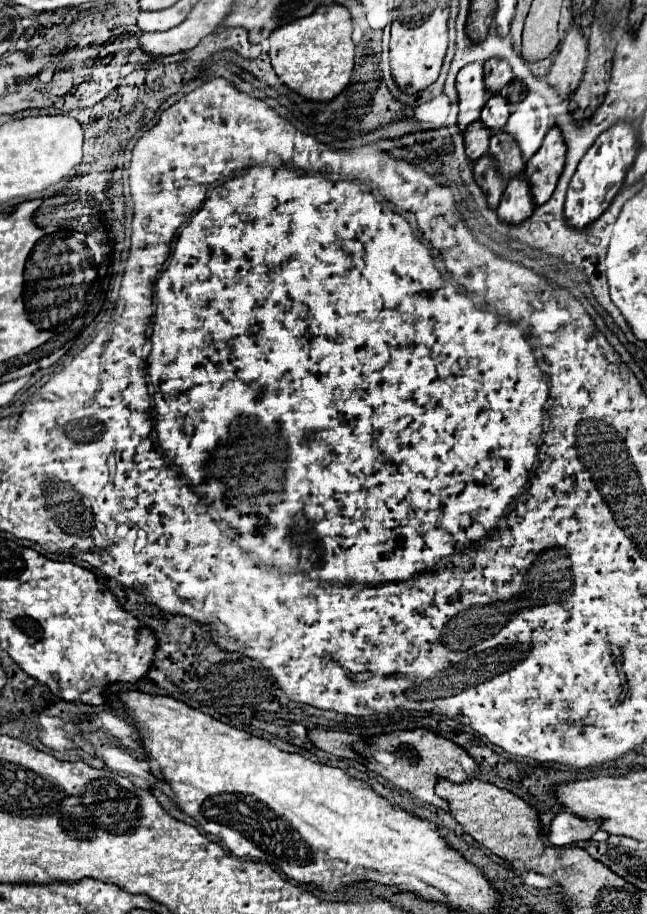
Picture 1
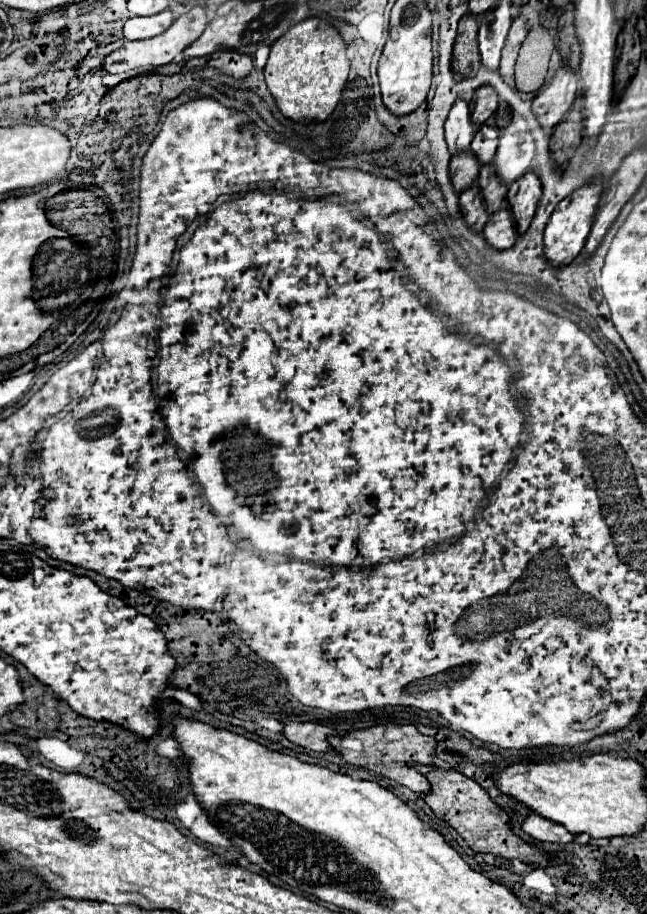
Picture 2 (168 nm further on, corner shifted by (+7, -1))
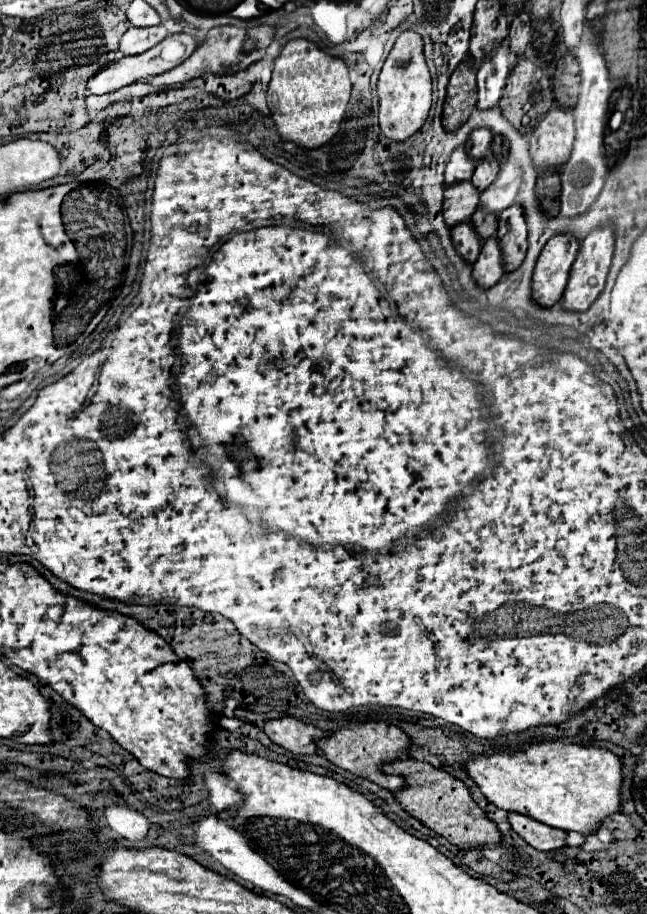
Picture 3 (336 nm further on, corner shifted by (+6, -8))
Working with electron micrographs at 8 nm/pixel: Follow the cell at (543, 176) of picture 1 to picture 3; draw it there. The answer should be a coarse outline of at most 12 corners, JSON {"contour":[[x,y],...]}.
{"contour":[[524,208],[500,212],[496,236],[504,270],[516,270],[528,248]]}

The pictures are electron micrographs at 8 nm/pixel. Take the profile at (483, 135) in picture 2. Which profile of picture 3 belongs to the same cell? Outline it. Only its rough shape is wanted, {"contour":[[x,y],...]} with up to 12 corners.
{"contour":[[492,154],[478,162],[472,184],[478,190],[494,182],[498,160]]}

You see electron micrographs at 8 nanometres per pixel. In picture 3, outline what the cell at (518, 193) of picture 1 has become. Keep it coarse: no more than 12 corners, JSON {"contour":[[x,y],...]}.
{"contour":[[498,238],[486,240],[474,264],[480,286],[496,284],[504,274]]}

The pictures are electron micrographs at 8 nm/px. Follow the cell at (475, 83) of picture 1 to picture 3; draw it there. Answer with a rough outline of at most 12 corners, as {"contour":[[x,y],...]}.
{"contour":[[464,148],[452,152],[446,164],[444,182],[470,180],[476,168]]}

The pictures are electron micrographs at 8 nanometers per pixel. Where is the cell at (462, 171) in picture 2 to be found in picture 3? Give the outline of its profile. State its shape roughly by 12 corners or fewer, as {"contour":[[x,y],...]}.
{"contour":[[472,182],[444,190],[448,226],[468,222],[480,200]]}

